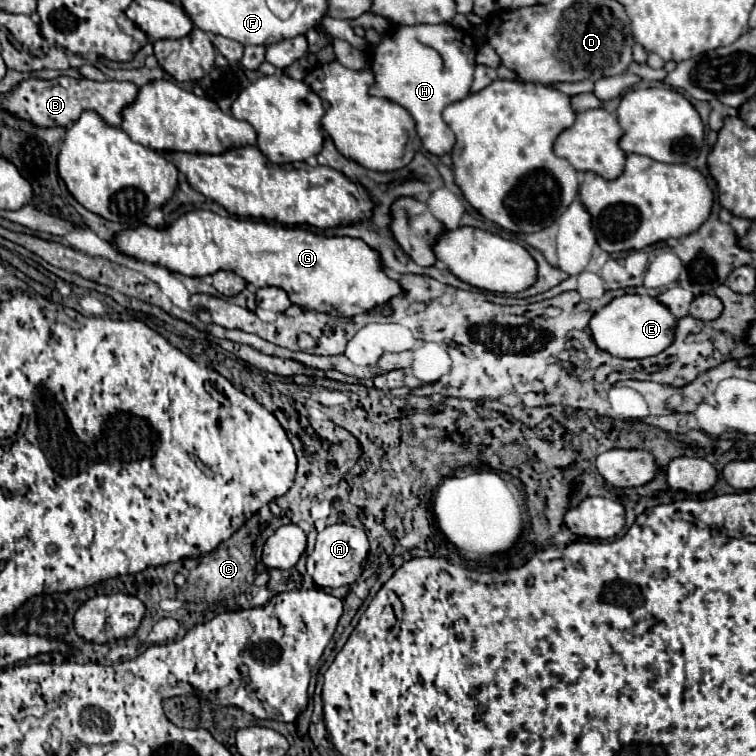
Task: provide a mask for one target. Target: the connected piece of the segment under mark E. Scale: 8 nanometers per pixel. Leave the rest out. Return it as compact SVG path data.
M625 294L613 298L589 320L591 338L595 340L595 344L617 358L629 358L629 360L655 356L661 350L665 350L675 338L675 326L677 318L661 302L657 302L651 296L639 296L639 294Z

